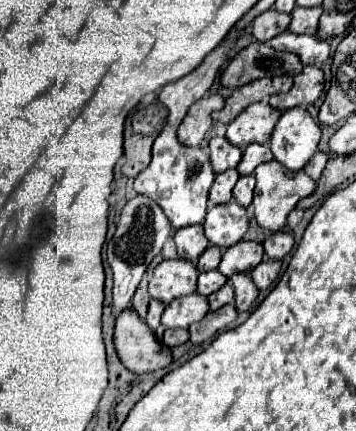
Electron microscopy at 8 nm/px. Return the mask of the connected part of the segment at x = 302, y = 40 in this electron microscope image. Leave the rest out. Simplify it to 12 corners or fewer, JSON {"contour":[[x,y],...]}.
{"contour":[[285,31],[269,41],[275,51],[295,51],[303,65],[323,65],[329,43]]}

